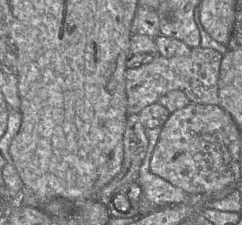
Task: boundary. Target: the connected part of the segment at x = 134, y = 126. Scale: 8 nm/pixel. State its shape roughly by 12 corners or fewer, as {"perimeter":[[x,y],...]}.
{"perimeter":[[139,114],[127,117],[120,173],[94,197],[106,206],[138,180],[148,148]]}

